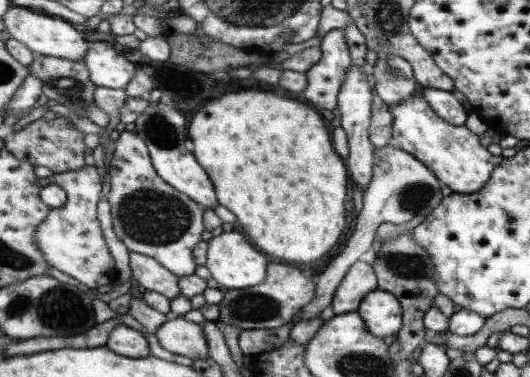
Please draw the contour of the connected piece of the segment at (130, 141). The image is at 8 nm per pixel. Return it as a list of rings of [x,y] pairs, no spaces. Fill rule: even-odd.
[[[120,128],[120,136],[114,142],[114,147],[108,170],[111,177],[108,201],[117,237],[129,252],[156,258],[178,278],[195,274],[193,247],[201,241],[201,233],[205,231],[204,208],[187,194],[173,189],[156,172],[148,145],[135,131]]]

